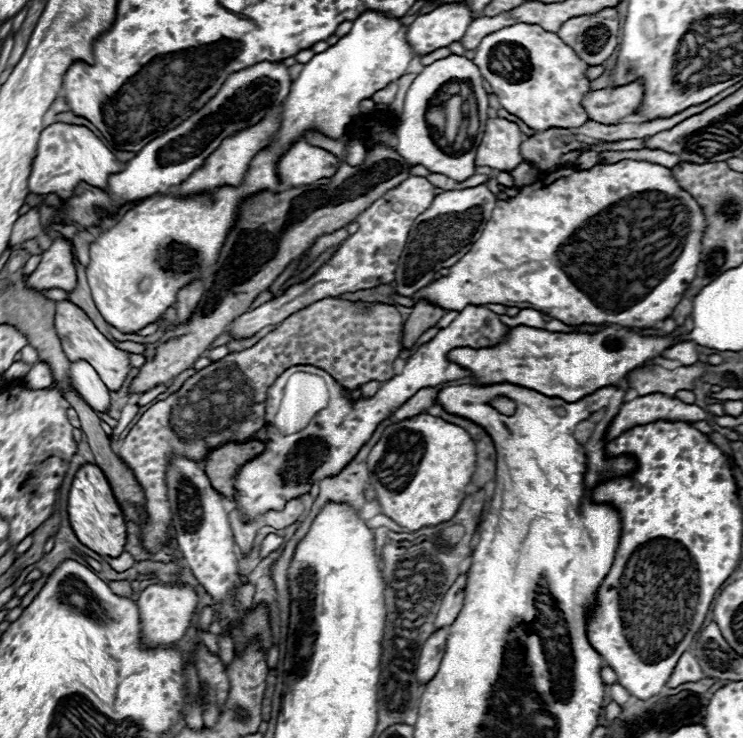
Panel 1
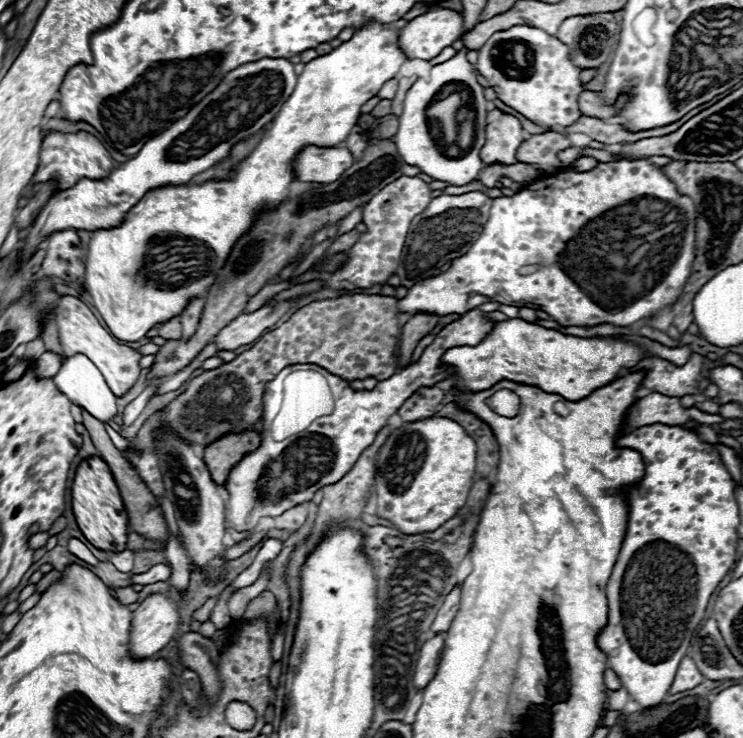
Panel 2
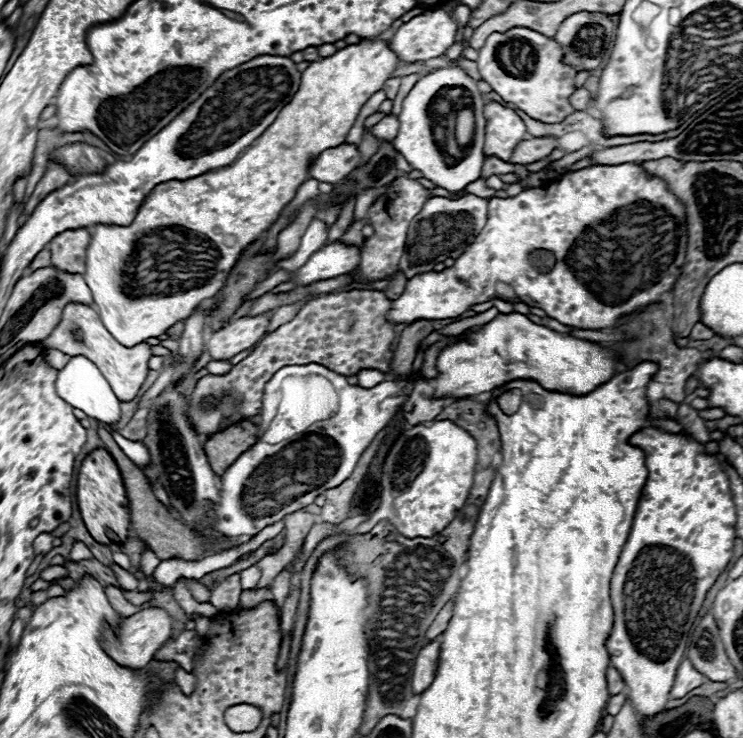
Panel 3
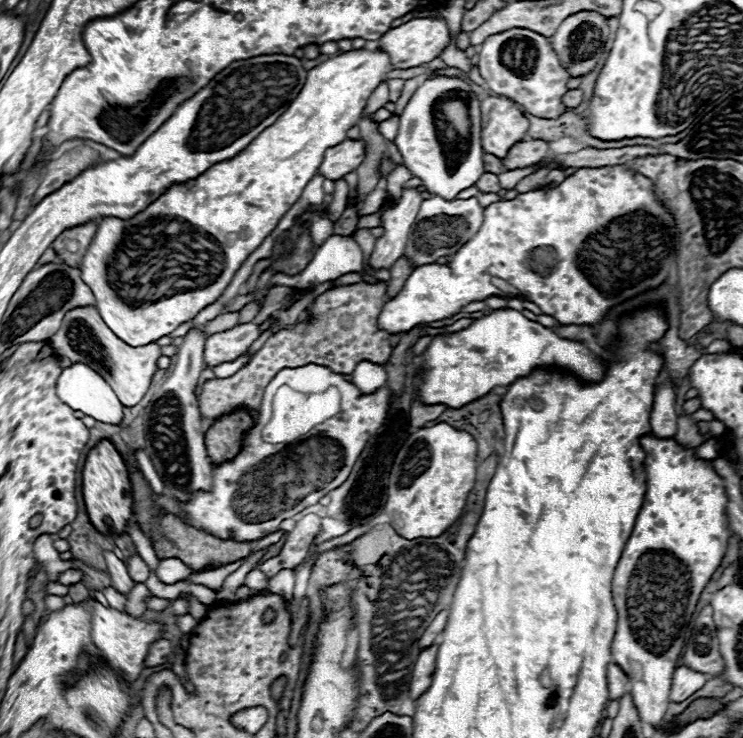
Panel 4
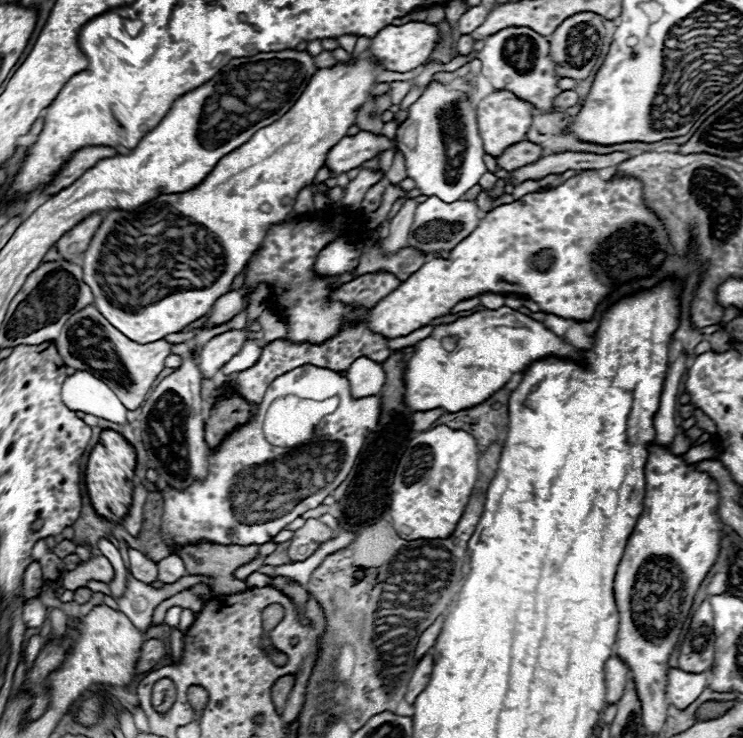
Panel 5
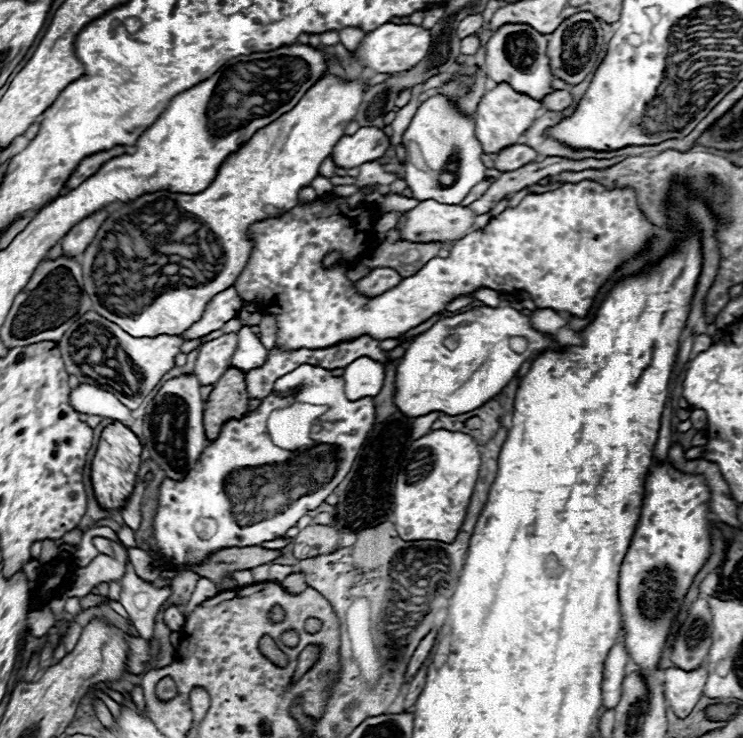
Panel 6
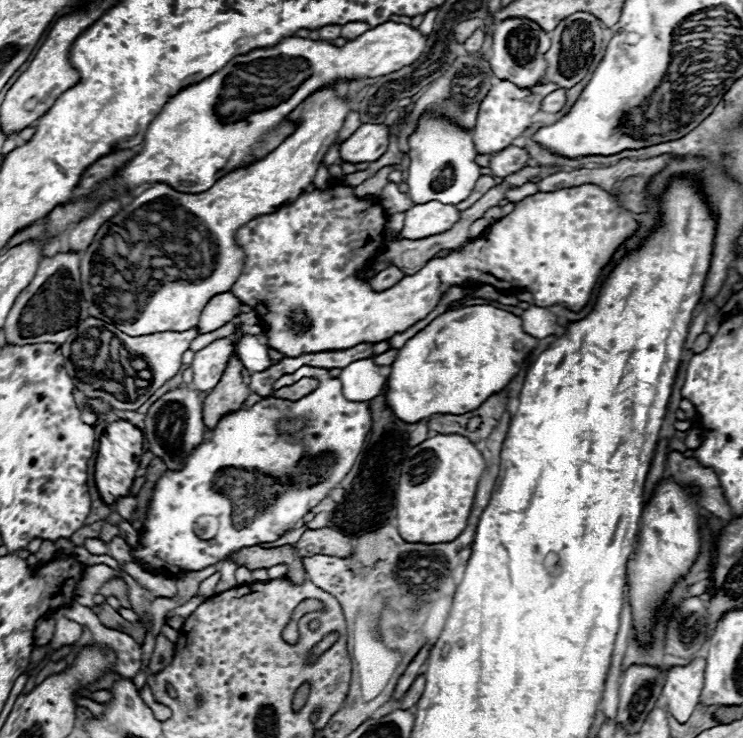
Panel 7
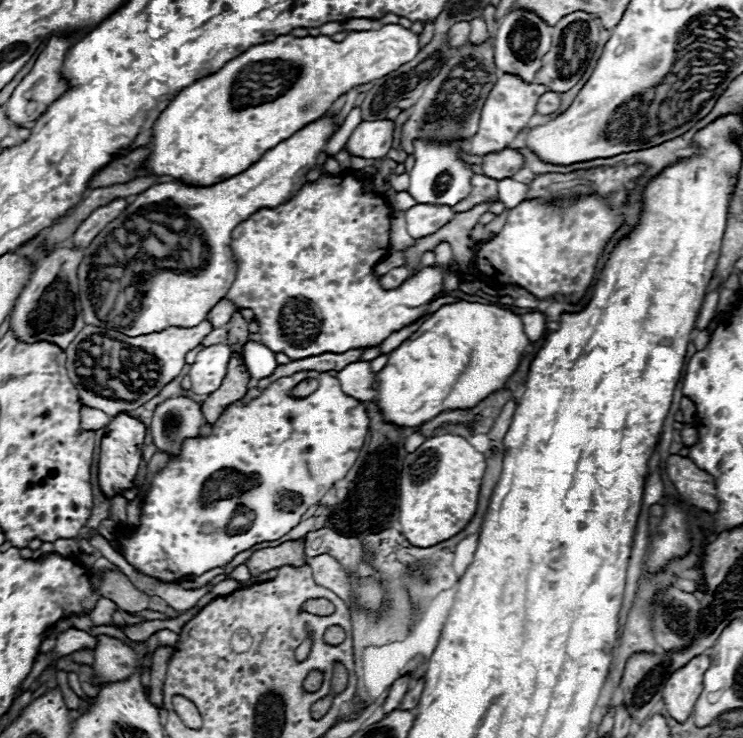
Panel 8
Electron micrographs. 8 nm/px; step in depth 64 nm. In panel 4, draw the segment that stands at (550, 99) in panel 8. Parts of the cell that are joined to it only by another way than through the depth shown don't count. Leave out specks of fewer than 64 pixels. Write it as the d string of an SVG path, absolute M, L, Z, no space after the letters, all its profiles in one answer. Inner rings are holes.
M568 90L566 94L564 94L564 104L568 106L568 108L578 108L580 104L582 104L582 100L584 100L584 92L582 90Z

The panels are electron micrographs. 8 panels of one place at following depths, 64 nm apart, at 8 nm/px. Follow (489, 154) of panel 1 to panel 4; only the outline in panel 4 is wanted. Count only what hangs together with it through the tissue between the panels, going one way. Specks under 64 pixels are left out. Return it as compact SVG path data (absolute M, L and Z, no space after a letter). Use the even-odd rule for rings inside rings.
M488 96L482 100L482 148L488 154L504 158L528 130L528 120L512 100Z

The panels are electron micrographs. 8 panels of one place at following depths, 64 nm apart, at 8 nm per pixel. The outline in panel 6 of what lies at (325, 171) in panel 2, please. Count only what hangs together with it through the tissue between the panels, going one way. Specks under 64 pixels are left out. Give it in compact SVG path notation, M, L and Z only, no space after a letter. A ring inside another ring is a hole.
M360 128L352 136L342 136L330 154L334 166L338 168L356 168L364 162L374 162L382 158L388 150L388 136L380 128Z

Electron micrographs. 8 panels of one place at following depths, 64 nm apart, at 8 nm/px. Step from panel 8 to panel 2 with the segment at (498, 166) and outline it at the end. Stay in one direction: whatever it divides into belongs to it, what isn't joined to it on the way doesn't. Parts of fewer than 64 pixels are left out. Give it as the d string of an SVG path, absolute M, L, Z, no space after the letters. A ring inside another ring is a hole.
M544 132L544 134L534 134L528 140L524 140L516 152L518 162L526 164L536 164L544 172L556 172L560 168L558 152L570 148L570 140L566 134L560 132Z

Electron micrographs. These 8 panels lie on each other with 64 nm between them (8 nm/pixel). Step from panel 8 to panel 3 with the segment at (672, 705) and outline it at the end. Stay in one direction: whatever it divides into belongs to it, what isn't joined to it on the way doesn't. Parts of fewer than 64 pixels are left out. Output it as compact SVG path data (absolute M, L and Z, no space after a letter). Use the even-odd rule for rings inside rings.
M682 660L682 664L678 666L678 672L676 672L676 678L674 678L674 686L670 690L670 698L682 698L686 696L690 690L698 688L700 684L706 682L706 676L702 676L692 664L690 660Z

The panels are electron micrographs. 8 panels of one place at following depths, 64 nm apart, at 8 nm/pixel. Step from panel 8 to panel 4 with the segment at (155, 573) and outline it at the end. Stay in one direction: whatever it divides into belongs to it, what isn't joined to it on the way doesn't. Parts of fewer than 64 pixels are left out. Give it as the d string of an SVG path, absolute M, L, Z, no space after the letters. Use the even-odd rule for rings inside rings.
M306 364L298 368L284 368L274 376L274 380L268 382L260 406L260 416L246 436L240 454L234 460L212 468L212 492L198 492L190 504L182 506L188 524L216 538L236 542L260 540L266 534L276 532L282 520L292 518L312 504L318 504L322 496L346 482L360 452L382 428L388 416L390 400L392 392L386 386L374 390L372 394L360 394L358 388L344 380L342 374L336 374L326 366ZM294 378L312 378L314 388L326 388L334 384L342 396L340 412L334 418L318 424L312 430L312 436L306 440L296 444L266 444L262 440L262 428L268 422L268 412L272 412L270 406L274 394L282 384L290 384L294 388Z

